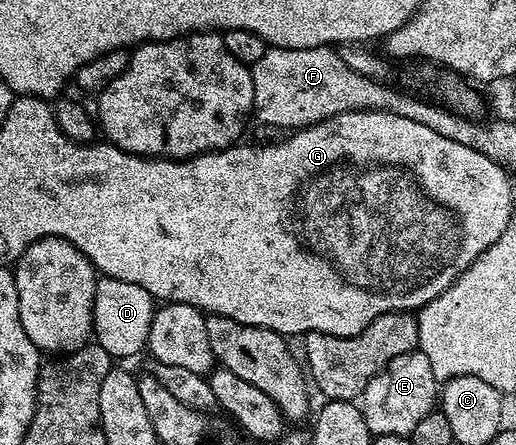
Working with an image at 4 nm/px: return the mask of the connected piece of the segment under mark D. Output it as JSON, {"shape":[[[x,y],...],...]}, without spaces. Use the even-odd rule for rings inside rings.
{"shape":[[[101,276],[95,286],[92,335],[103,350],[114,358],[144,353],[149,343],[155,297],[135,282],[123,282],[114,276]]]}

